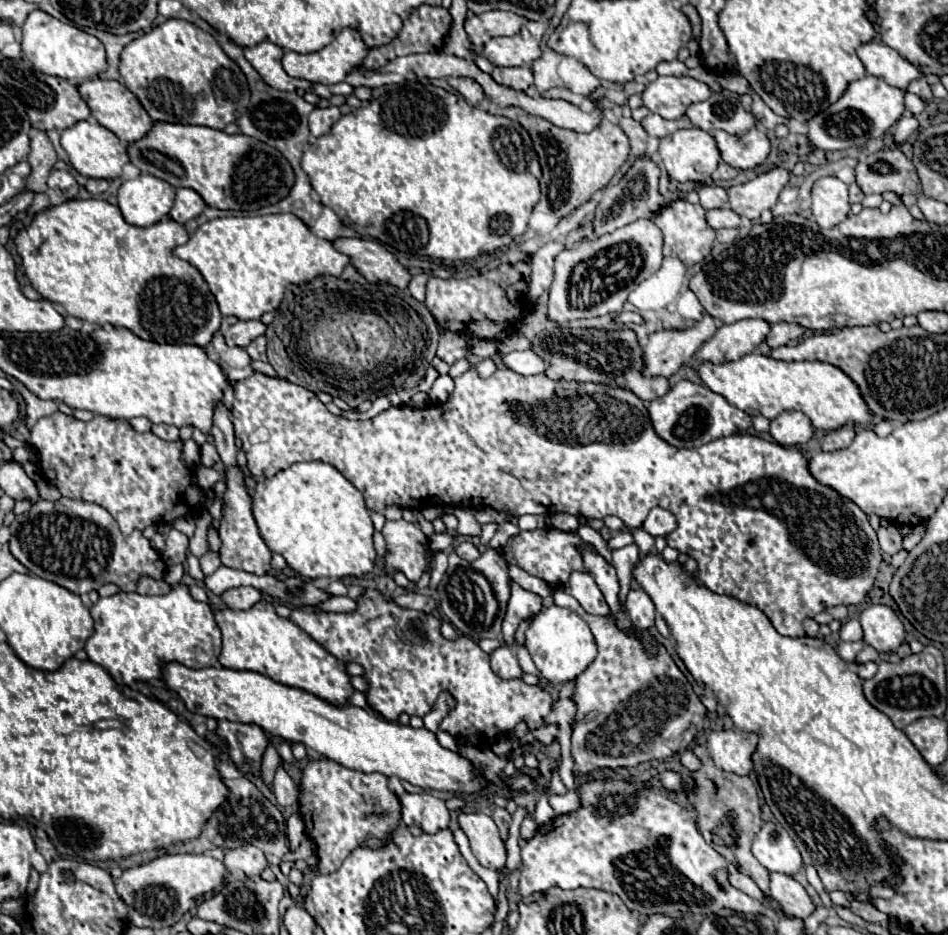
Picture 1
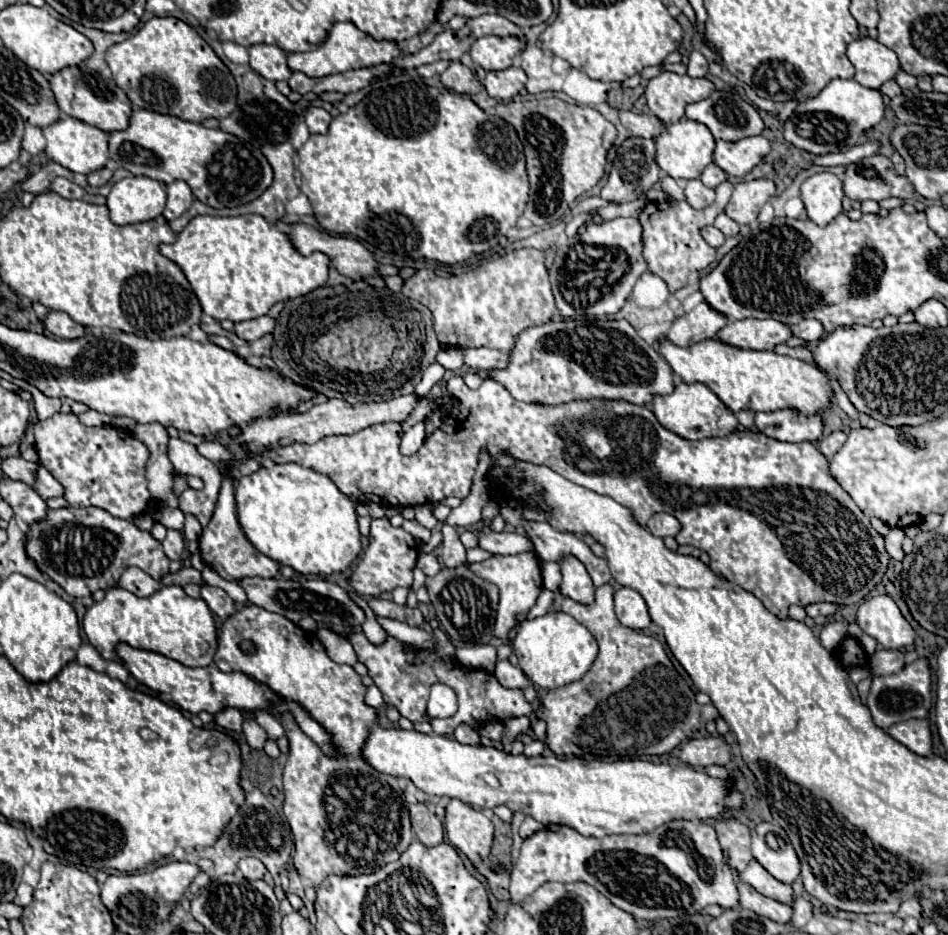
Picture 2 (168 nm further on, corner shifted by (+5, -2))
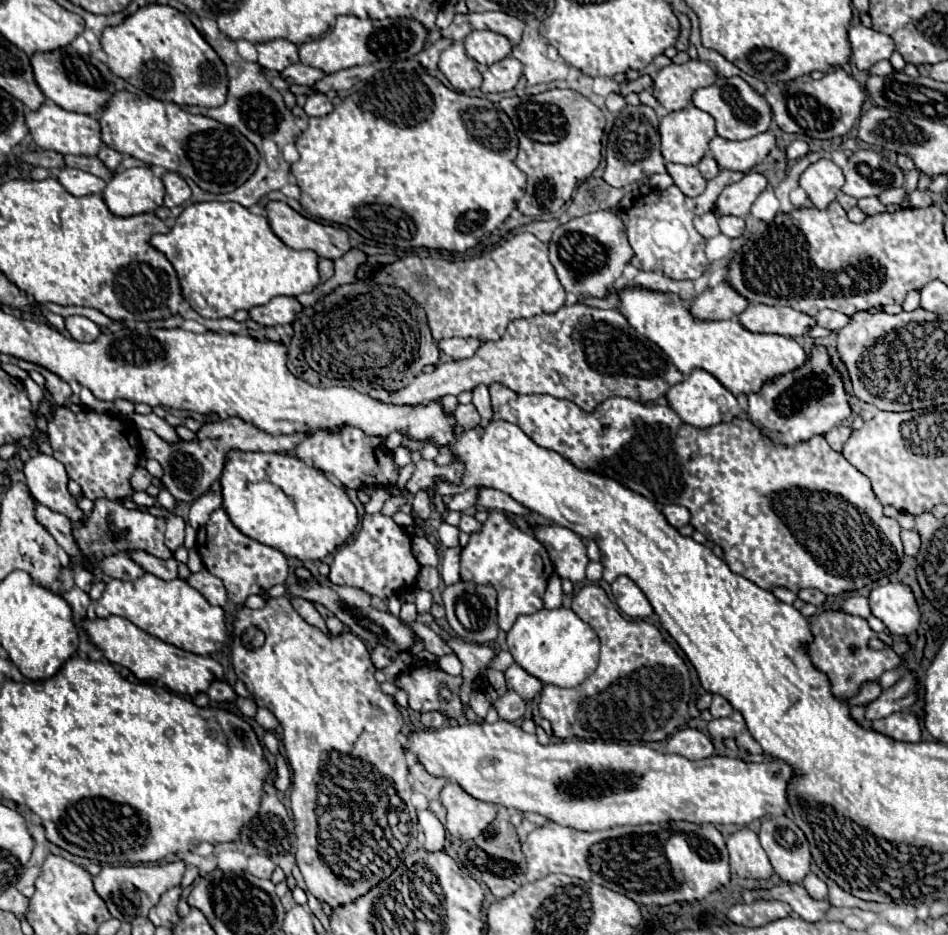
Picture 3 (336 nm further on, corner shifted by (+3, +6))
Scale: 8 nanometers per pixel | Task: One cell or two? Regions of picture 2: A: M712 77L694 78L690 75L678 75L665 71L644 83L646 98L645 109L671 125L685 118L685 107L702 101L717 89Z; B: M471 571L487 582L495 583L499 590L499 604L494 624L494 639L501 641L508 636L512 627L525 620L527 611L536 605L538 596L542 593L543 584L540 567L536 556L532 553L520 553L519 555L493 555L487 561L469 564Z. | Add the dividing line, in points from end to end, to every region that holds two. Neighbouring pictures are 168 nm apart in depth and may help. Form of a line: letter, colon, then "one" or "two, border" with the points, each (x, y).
A: one
B: one

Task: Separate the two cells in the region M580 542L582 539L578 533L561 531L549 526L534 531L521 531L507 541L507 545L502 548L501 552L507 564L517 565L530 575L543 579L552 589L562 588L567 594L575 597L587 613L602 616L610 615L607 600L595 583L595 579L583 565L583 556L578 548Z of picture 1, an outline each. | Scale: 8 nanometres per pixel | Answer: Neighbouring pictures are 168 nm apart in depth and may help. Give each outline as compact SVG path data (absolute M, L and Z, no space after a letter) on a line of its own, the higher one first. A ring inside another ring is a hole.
M549 526L534 531L521 531L507 541L501 552L507 564L517 565L530 575L543 579L552 589L560 589L572 571L586 571L581 550L578 548L580 542L582 539L578 533Z
M587 570L572 571L562 586L562 590L575 597L587 613L602 616L610 615L610 607L607 604L607 600L605 600L601 589L595 583L595 579Z

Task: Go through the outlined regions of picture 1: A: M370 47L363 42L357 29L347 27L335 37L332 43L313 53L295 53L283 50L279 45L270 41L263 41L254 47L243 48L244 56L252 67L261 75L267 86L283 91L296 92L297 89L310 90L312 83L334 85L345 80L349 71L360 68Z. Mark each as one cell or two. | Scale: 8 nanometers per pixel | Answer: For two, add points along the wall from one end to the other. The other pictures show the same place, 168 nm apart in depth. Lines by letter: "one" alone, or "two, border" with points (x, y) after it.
A: two, border (284, 50), (281, 58), (282, 68), (291, 76), (305, 78), (311, 83)

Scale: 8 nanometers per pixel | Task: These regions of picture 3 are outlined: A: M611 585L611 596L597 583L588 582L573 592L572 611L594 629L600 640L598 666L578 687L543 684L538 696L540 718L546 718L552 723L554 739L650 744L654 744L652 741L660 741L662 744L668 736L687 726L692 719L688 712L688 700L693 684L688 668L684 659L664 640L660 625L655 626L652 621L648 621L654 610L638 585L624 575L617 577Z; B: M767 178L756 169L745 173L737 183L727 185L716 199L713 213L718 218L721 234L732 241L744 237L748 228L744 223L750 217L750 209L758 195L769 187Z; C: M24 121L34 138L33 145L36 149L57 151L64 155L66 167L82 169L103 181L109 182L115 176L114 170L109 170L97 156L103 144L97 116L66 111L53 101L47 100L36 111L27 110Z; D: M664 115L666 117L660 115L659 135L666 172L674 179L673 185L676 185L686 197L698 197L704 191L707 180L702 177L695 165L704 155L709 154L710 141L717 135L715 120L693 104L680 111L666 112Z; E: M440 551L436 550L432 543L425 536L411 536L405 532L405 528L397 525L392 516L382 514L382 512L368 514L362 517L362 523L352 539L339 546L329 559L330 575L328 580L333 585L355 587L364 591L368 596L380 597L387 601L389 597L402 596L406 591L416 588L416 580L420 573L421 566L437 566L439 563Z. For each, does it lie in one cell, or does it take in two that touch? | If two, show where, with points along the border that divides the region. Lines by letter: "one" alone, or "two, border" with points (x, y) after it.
A: two, border (611, 596), (615, 604), (628, 617), (647, 619)
B: two, border (718, 218), (731, 214), (746, 219)
C: two, border (64, 156), (67, 153), (96, 156)
D: two, border (665, 162), (691, 164), (694, 166)
E: two, border (412, 537), (410, 539), (411, 552), (421, 565)

